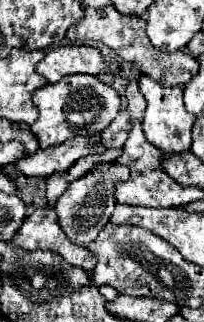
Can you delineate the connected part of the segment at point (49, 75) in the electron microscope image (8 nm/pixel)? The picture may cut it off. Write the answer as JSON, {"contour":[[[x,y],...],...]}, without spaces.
{"contour":[[[59,46],[49,50],[37,64],[37,72],[51,84],[69,74],[97,74],[103,68],[103,58],[91,46]]]}

